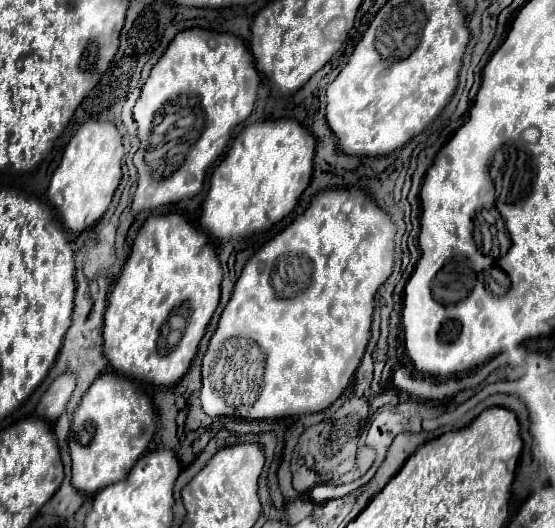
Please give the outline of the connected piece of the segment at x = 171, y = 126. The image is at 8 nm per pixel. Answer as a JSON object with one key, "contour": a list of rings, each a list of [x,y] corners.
{"contour":[[[186,29],[172,39],[134,105],[140,149],[134,155],[138,189],[132,199],[132,213],[200,193],[208,167],[226,149],[232,131],[250,117],[258,85],[260,75],[240,37]]]}

